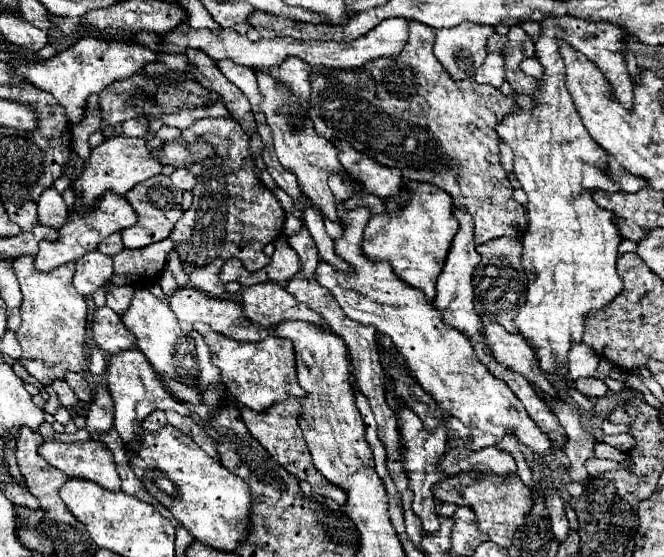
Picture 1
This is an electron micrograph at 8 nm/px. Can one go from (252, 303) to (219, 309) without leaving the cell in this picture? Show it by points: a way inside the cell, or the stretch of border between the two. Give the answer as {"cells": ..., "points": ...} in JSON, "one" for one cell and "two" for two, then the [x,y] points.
{"cells":"two","points":[[242,303],[244,315],[249,320],[251,320],[252,323],[258,324],[260,327],[268,328],[271,330]]}

